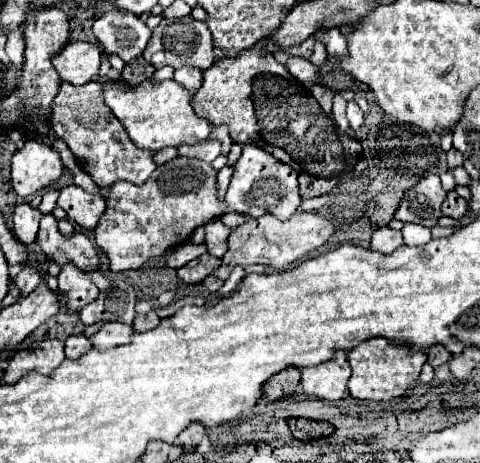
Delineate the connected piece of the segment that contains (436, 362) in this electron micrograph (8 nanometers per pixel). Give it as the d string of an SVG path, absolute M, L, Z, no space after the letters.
M430 346L430 350L426 350L426 354L428 354L428 364L432 368L438 368L440 364L446 364L452 356L444 346Z

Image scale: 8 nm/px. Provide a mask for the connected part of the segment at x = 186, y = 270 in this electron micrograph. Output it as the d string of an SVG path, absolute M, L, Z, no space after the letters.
M202 254L200 258L196 258L196 260L188 262L186 266L178 268L176 274L178 274L180 280L184 280L188 284L198 284L206 276L210 276L212 270L218 268L218 266L220 266L220 258L214 258L212 254Z

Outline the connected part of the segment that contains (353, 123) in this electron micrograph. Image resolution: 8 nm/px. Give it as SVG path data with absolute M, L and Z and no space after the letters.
M348 102L346 116L348 116L350 128L354 128L354 130L358 130L358 128L362 126L362 122L364 122L364 114L362 114L362 110L358 108L358 104L356 104L356 102Z

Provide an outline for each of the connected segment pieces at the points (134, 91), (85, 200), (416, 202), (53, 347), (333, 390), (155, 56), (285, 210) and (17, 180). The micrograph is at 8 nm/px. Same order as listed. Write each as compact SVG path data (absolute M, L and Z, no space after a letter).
M144 80L140 86L124 86L122 82L102 84L102 94L114 116L124 124L130 140L146 150L162 150L166 146L204 142L210 134L210 122L198 118L192 110L192 94L174 80Z
M66 186L60 190L60 198L58 198L58 206L66 210L68 218L82 226L82 228L94 228L98 224L100 214L106 208L106 202L102 196L94 196L84 192L78 186Z
M428 172L402 198L398 210L394 212L394 218L402 222L414 222L434 228L436 220L442 216L440 204L444 202L444 198L446 198L446 190L440 186L438 174Z
M42 340L30 348L14 352L8 370L4 372L4 384L16 384L24 374L36 370L40 374L50 374L64 360L64 342Z
M338 350L330 362L302 368L302 390L320 400L340 400L346 394L350 366L346 354Z
M164 18L152 32L152 38L144 50L144 60L152 62L156 66L172 66L172 68L196 66L200 70L206 70L214 62L214 44L212 44L210 30L200 20L184 18L184 20L170 22Z
M256 144L244 146L242 156L236 162L236 170L232 174L230 186L226 190L226 204L230 210L252 218L258 218L264 212L270 212L278 220L288 220L302 202L296 178L298 178L298 172L294 168L288 168L286 164L272 160L272 154L268 154L260 146Z
M26 140L24 146L14 152L10 168L14 192L18 196L30 196L60 178L62 160L50 146L36 140Z

